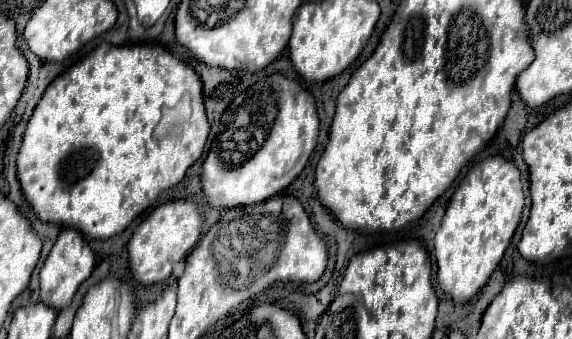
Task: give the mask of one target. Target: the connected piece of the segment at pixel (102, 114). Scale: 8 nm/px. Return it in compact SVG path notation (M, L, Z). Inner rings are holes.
M101 44L97 50L93 50L85 60L71 66L63 74L59 74L49 88L45 90L43 98L33 110L33 116L27 122L21 148L17 152L17 178L21 182L21 192L37 218L41 222L53 222L59 226L75 228L81 234L89 238L111 238L119 232L123 232L139 214L143 214L165 190L175 188L183 178L187 168L197 162L203 154L205 140L209 136L209 122L205 116L205 104L203 104L203 86L195 70L181 60L177 60L169 50L161 46L151 44L137 44L137 46L113 46L113 44ZM181 104L181 120L174 115L174 108Z

